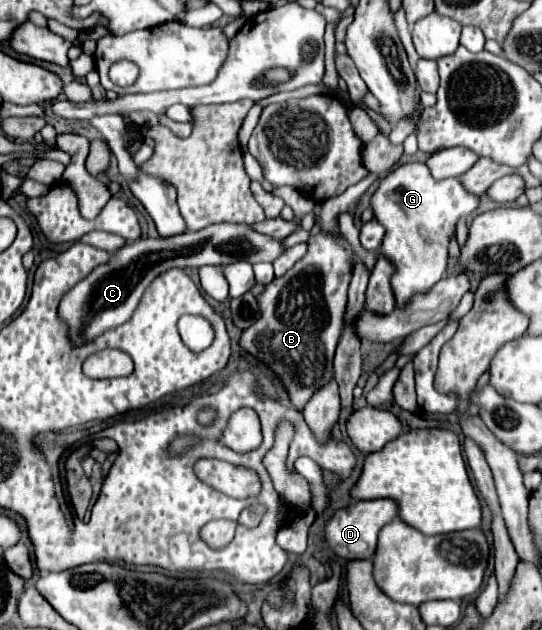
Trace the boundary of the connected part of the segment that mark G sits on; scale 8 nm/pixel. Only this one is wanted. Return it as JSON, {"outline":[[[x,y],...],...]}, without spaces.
{"outline":[[[404,163],[396,167],[392,173],[388,173],[382,181],[376,193],[372,195],[372,209],[378,223],[386,227],[386,239],[380,247],[380,251],[394,263],[396,273],[392,275],[392,287],[396,295],[396,305],[406,303],[414,291],[428,291],[434,283],[438,283],[444,277],[446,263],[448,263],[448,247],[452,237],[456,235],[456,225],[460,217],[472,215],[480,207],[480,197],[476,193],[470,193],[464,189],[460,179],[434,179],[430,169],[424,163]]]}

